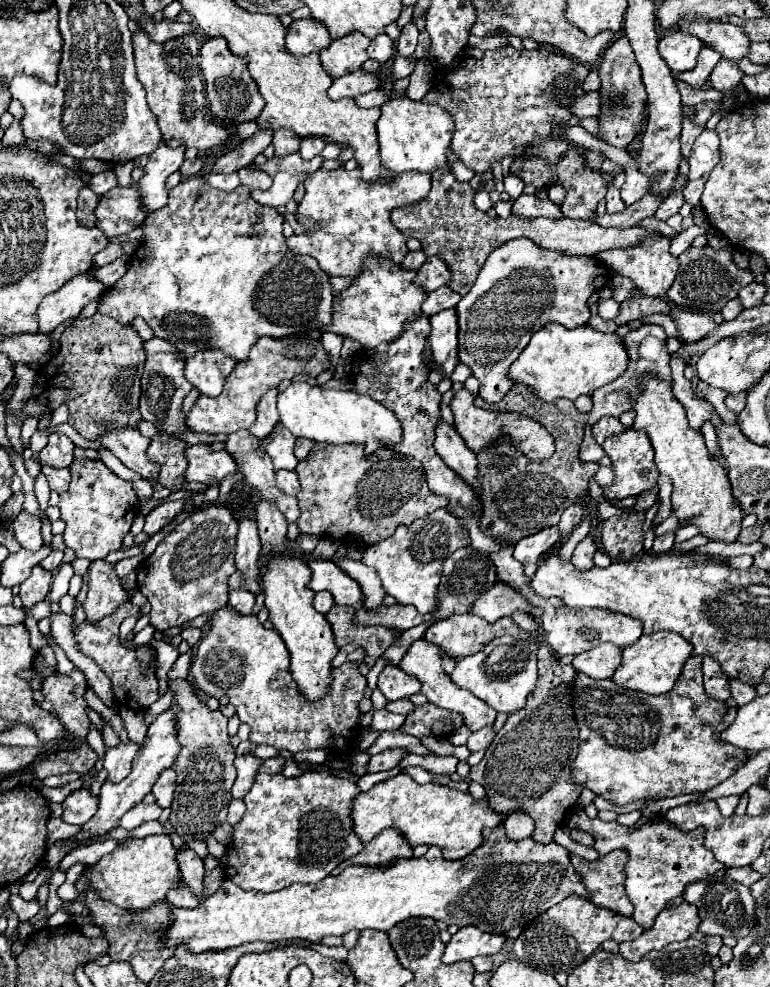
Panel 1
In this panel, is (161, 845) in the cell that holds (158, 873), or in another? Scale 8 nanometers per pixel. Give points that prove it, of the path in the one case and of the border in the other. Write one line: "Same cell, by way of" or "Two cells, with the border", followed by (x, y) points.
Same cell, by way of (155, 861)

